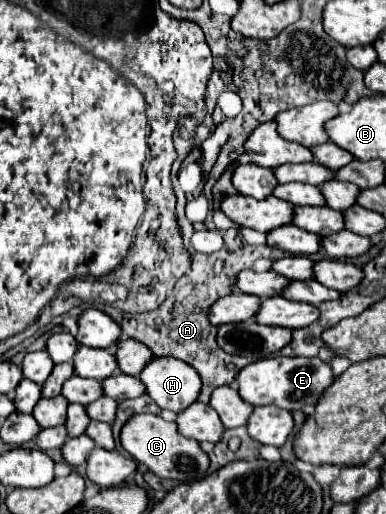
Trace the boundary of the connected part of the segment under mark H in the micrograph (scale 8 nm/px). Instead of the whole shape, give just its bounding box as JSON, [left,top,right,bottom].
[139,357,201,413]

